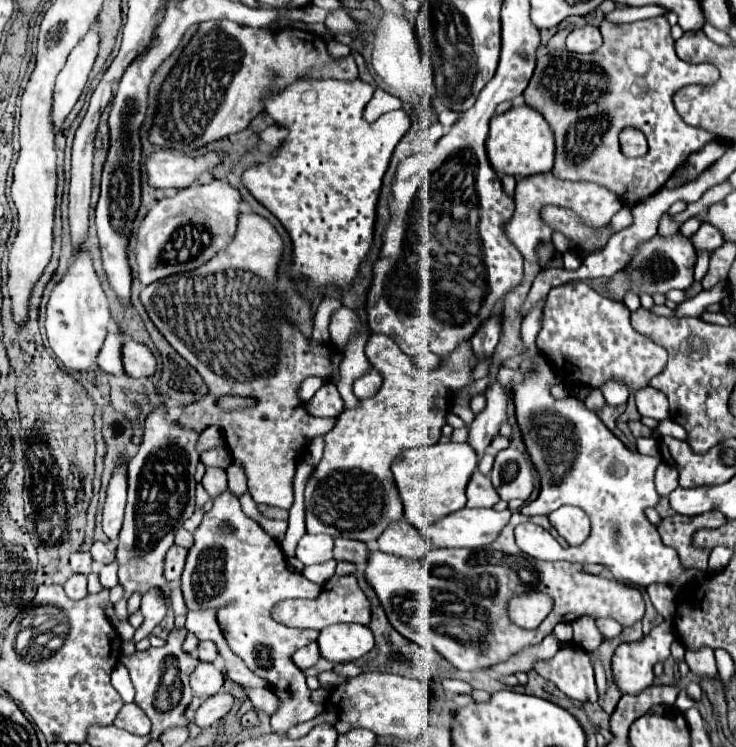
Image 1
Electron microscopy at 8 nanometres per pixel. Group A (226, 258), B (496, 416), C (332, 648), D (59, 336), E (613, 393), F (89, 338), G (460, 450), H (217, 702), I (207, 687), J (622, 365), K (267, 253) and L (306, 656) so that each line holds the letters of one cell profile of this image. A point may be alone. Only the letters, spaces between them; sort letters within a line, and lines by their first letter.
A K
B
C
D F
E
G
H
I
J
L

